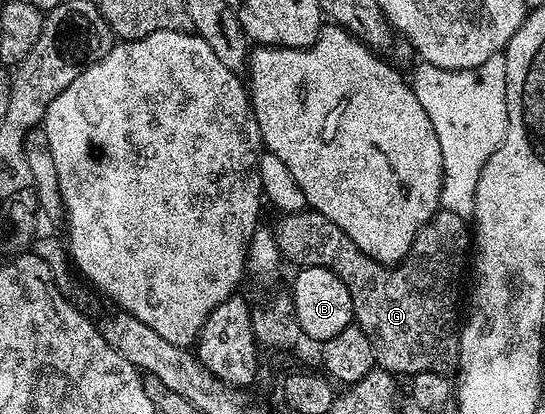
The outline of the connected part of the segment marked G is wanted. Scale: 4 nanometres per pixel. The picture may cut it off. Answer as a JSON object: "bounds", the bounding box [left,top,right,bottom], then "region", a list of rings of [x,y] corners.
{"bounds":[273,210,473,378],"region":[[[304,210],[302,212],[289,212],[278,217],[280,219],[273,224],[275,233],[275,241],[279,243],[279,250],[284,261],[292,260],[296,269],[308,268],[309,266],[321,266],[322,268],[331,268],[333,274],[337,274],[337,278],[341,278],[341,282],[345,282],[345,290],[349,290],[349,298],[353,298],[353,314],[355,315],[354,323],[359,325],[359,329],[365,334],[365,338],[369,338],[369,342],[373,346],[373,354],[378,367],[386,370],[386,372],[394,374],[399,378],[410,378],[421,374],[422,372],[432,372],[433,374],[441,374],[442,376],[451,376],[459,366],[459,334],[461,331],[461,308],[459,312],[459,284],[455,281],[455,275],[458,274],[459,268],[455,264],[468,263],[469,249],[473,244],[473,236],[469,231],[468,221],[461,219],[457,214],[449,214],[445,211],[438,211],[435,216],[425,226],[421,226],[421,230],[417,234],[417,238],[413,242],[413,246],[409,250],[409,254],[405,259],[399,261],[398,264],[382,264],[373,258],[365,255],[360,248],[349,238],[349,234],[345,234],[345,230],[341,230],[341,226],[337,226],[333,222],[329,222],[329,218],[325,218],[325,214],[314,210]]]}

